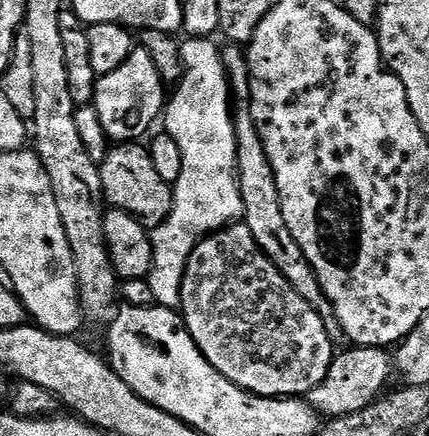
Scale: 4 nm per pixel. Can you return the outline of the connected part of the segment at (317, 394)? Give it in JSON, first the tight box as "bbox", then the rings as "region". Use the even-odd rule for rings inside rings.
{"bbox":[307,347,395,417],"region":[[[384,347],[348,348],[350,351],[334,354],[333,364],[329,367],[327,377],[319,381],[307,393],[307,402],[317,410],[318,416],[332,417],[355,413],[367,405],[376,403],[379,396],[386,390],[389,378],[395,375],[395,359]]]}

